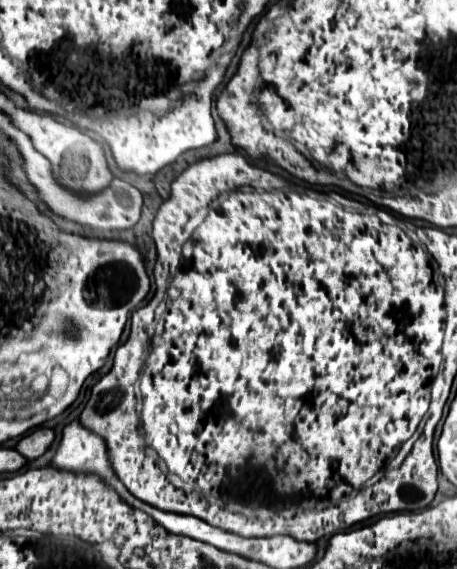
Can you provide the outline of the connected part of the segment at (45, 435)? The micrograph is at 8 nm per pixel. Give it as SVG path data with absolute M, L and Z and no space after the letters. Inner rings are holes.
M36 428L16 444L16 450L26 460L34 460L46 452L46 448L52 444L52 440L54 440L54 432L50 428Z

